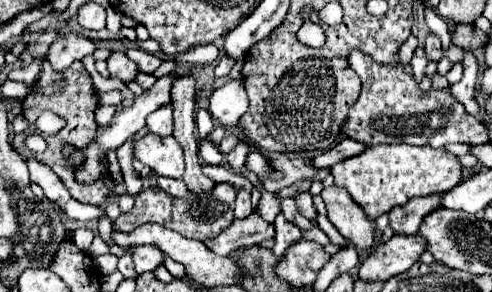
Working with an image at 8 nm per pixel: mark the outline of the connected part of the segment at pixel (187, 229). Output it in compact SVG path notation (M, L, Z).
M147 187L143 189L137 197L135 197L135 207L125 213L125 215L119 215L119 219L113 223L113 231L121 231L121 233L131 233L133 229L137 229L139 225L143 223L159 223L167 229L173 229L173 231L179 231L181 235L189 237L189 239L197 239L201 243L207 243L215 237L219 237L231 223L233 223L233 213L231 213L231 207L233 207L233 195L229 197L229 187L225 187L225 197L217 199L217 197L187 197L187 199L193 199L193 201L185 201L185 199L175 199L175 197L169 197L163 189L157 189L157 187Z

